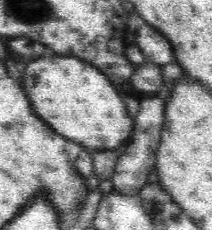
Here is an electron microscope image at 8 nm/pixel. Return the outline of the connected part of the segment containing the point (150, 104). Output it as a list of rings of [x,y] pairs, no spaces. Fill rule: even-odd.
[[[168,63],[162,66],[162,77],[164,77],[164,90],[158,92],[156,96],[145,98],[140,102],[140,110],[138,114],[133,117],[134,120],[134,134],[132,140],[122,148],[121,154],[118,156],[115,164],[114,176],[112,176],[112,183],[114,190],[122,195],[135,195],[140,189],[147,184],[148,175],[154,169],[156,162],[156,154],[161,142],[161,131],[164,120],[166,118],[165,104],[173,87],[172,82],[178,80],[182,76],[182,68],[178,64]]]

